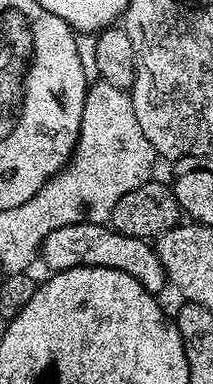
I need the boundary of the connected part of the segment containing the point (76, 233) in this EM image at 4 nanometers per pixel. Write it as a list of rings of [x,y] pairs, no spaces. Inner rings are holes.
[[[79,223],[53,230],[43,240],[41,260],[51,267],[52,273],[64,272],[76,266],[101,266],[121,270],[137,278],[137,282],[141,282],[141,286],[145,286],[145,290],[152,294],[159,294],[163,284],[165,288],[168,283],[165,270],[148,241],[121,234],[107,224]]]

